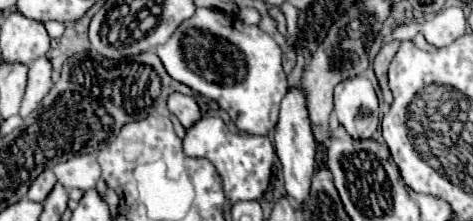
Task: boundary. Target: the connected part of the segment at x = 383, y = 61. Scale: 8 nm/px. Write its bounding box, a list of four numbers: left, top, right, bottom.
[373,41,399,105]

